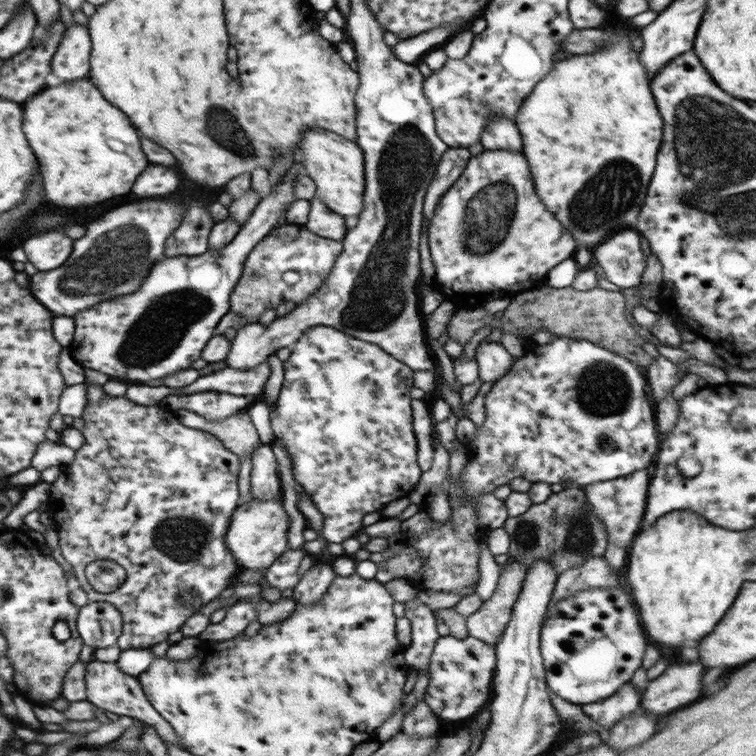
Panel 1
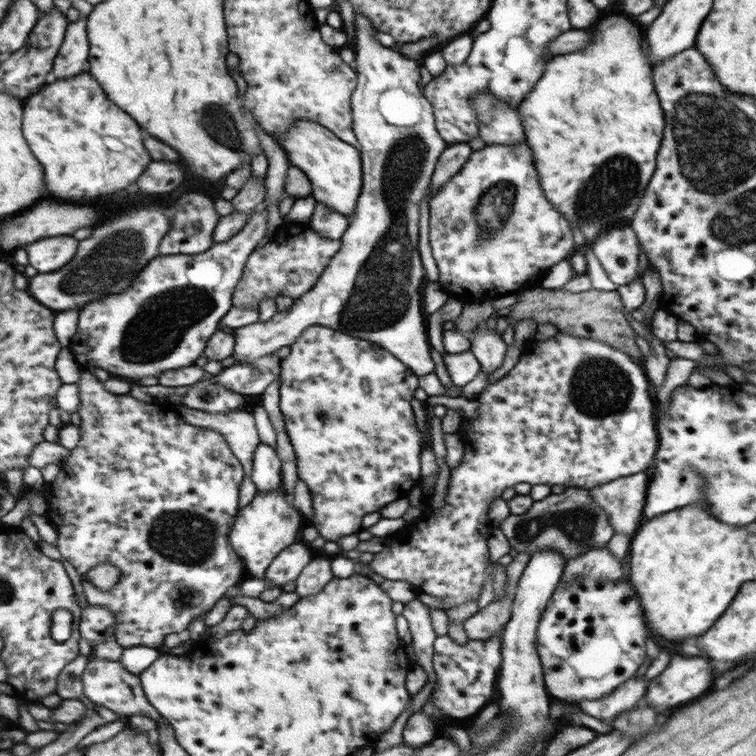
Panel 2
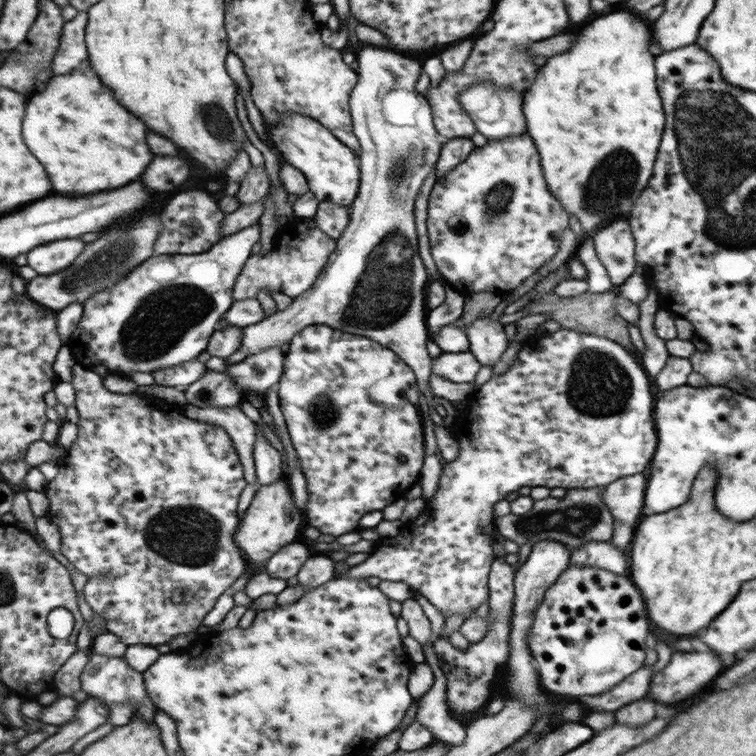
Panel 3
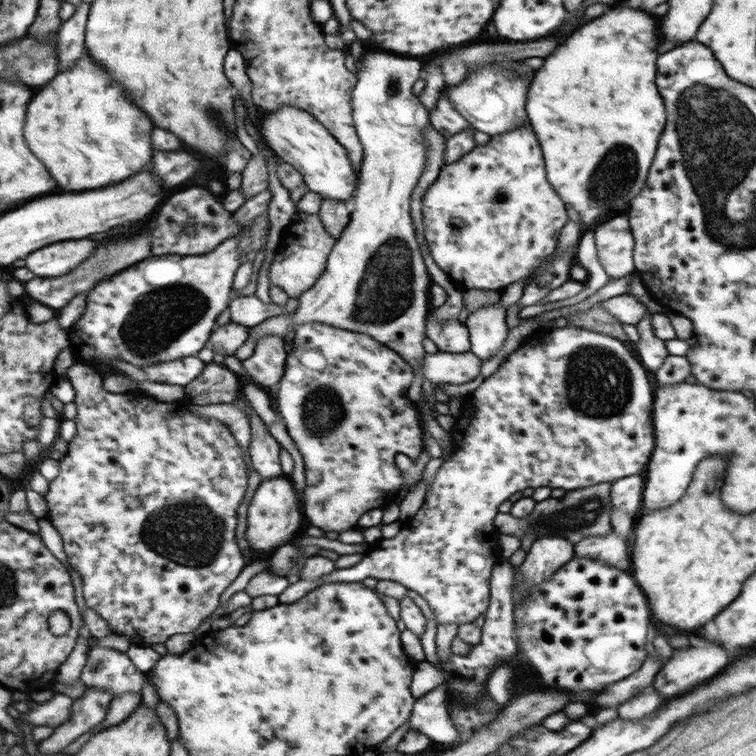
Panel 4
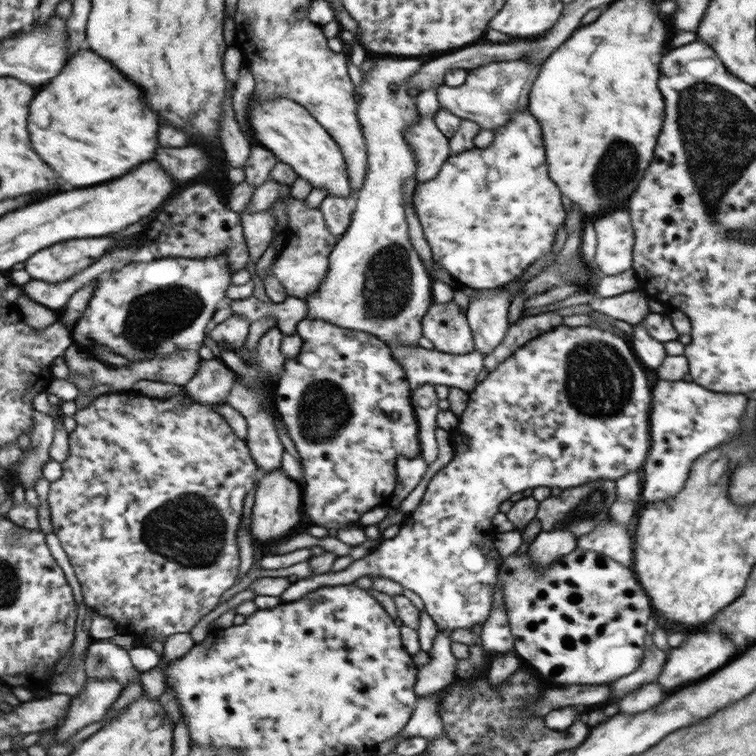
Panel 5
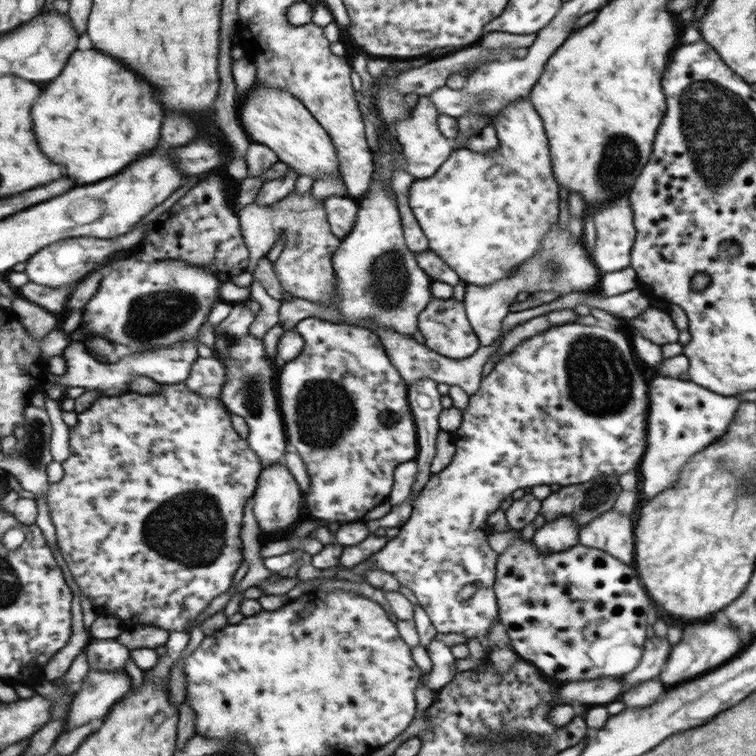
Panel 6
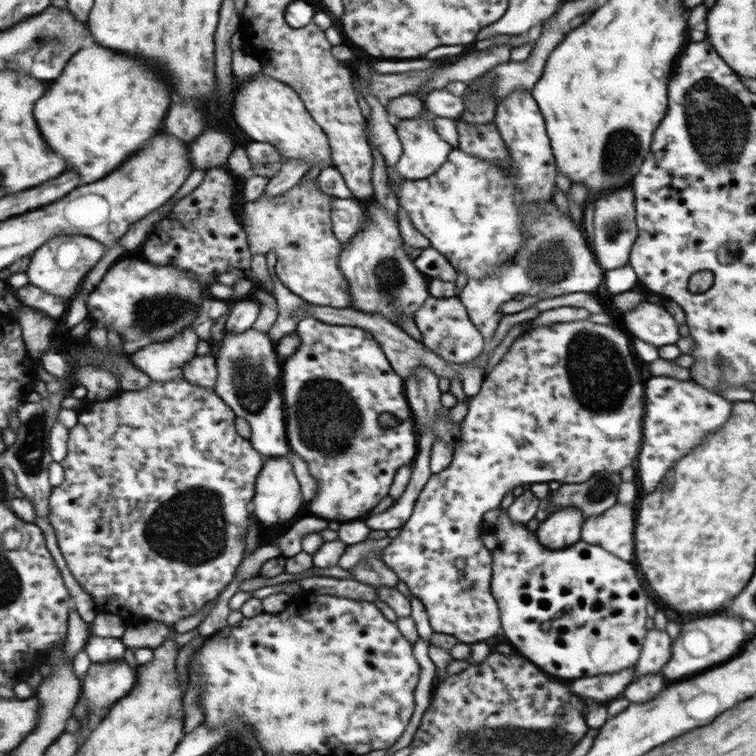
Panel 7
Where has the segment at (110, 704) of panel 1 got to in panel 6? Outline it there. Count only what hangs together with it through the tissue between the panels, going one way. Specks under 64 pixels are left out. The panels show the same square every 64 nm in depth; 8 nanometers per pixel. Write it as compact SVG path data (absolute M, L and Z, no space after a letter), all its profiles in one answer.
M91 638L85 653L92 669L98 671L131 671L126 668L128 663L132 662L130 650L117 639Z

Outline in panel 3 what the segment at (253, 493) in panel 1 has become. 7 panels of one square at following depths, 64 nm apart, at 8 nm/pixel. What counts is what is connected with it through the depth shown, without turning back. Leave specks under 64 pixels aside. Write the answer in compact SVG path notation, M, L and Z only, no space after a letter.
M256 423L256 437L252 448L252 461L256 482L260 486L283 479L282 460L276 448L264 437L262 428Z

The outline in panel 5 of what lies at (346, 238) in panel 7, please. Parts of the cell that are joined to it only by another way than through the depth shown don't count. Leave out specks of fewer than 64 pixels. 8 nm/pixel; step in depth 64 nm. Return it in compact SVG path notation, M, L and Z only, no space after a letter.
M326 195L320 202L318 209L323 215L327 230L338 238L345 232L354 211L354 195L347 197L336 197Z

